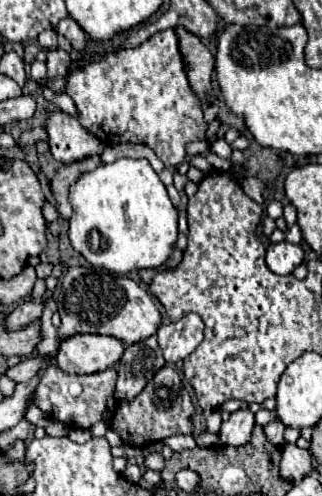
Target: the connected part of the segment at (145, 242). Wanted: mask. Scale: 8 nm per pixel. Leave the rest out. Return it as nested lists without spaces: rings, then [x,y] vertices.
[[[117,159],[81,173],[69,191],[73,215],[69,243],[93,267],[125,275],[133,269],[161,267],[177,241],[177,209],[147,159]]]

